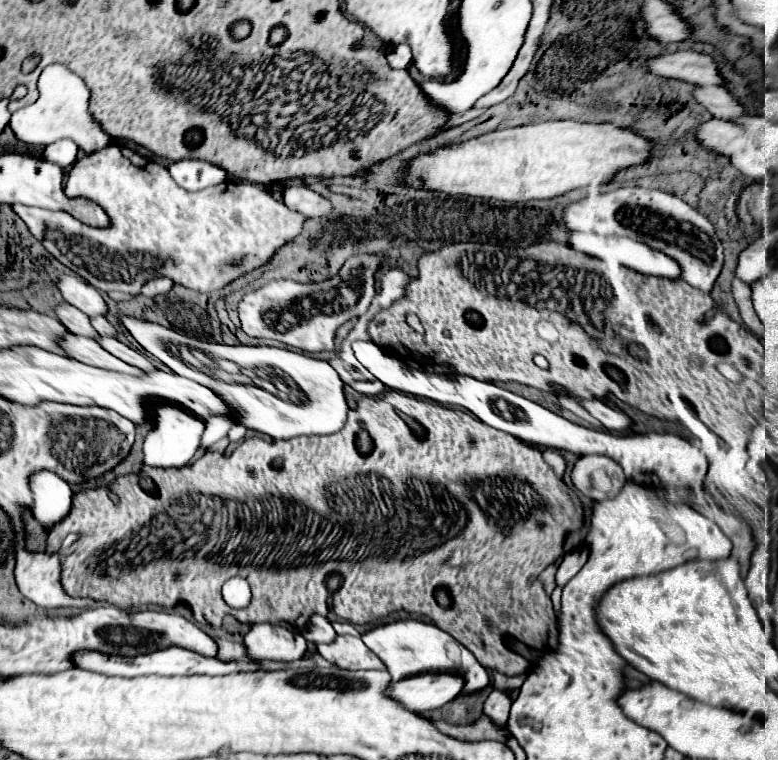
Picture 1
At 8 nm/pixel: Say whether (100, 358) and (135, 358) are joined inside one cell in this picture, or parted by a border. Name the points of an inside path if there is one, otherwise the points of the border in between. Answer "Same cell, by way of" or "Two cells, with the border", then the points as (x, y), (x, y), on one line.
Two cells, with the border (93, 338), (93, 341), (96, 341), (105, 351), (133, 367), (142, 369), (144, 372)

